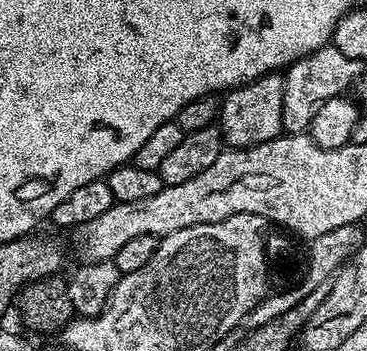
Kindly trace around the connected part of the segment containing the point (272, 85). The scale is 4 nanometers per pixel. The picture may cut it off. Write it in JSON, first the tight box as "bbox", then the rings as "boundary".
{"bbox":[218,72,285,150],"boundary":[[[273,72],[246,82],[243,86],[234,86],[223,95],[220,103],[218,125],[223,145],[237,150],[247,150],[250,146],[264,144],[285,133],[282,124],[284,115],[284,74]]]}

